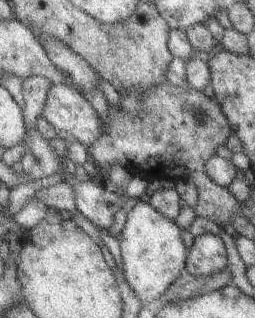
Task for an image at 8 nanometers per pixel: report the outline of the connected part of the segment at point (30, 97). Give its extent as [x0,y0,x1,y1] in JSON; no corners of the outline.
[22,75,53,128]

